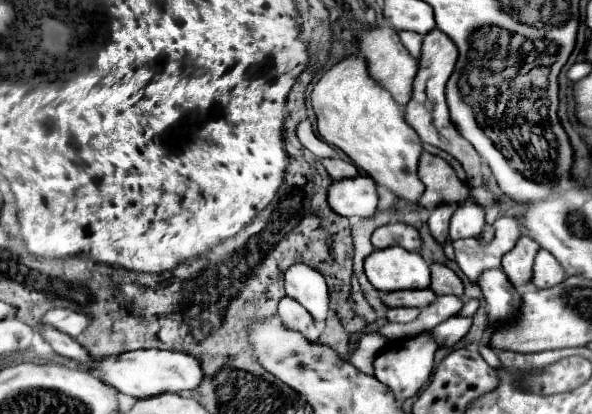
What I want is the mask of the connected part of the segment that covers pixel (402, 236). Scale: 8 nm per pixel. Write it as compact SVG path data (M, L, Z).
M403 222L379 226L373 232L371 242L375 248L391 248L391 246L401 246L405 250L419 250L421 248L421 238L419 238L417 230L413 226L403 224Z

